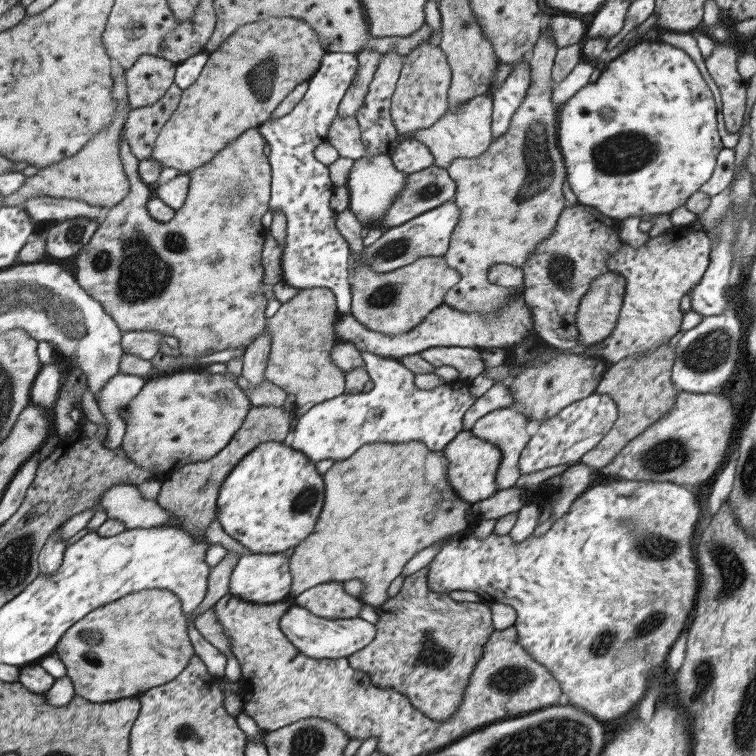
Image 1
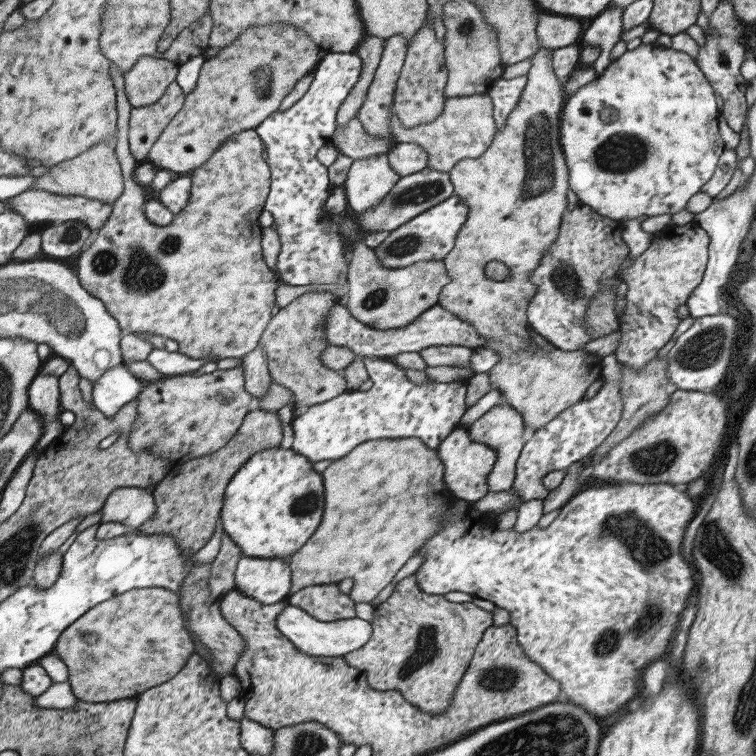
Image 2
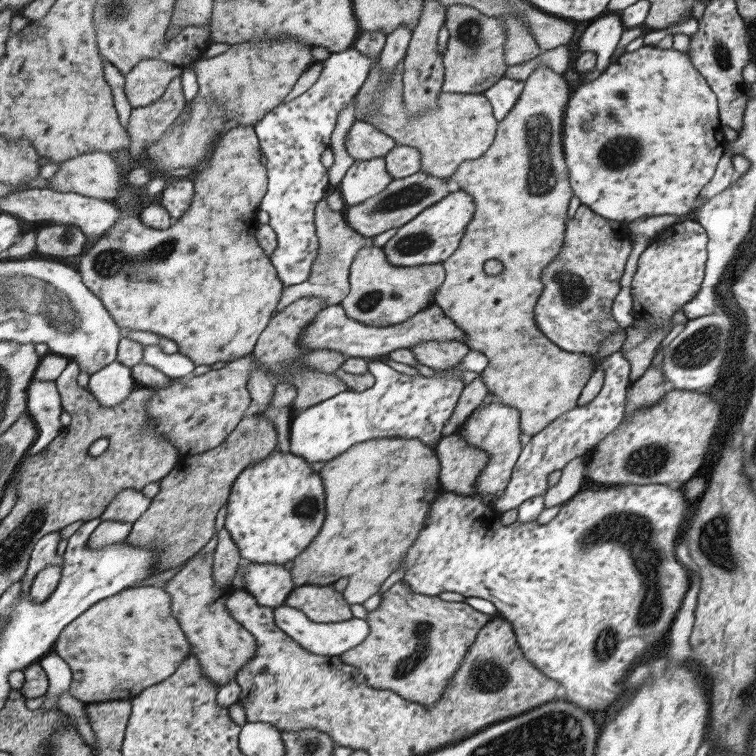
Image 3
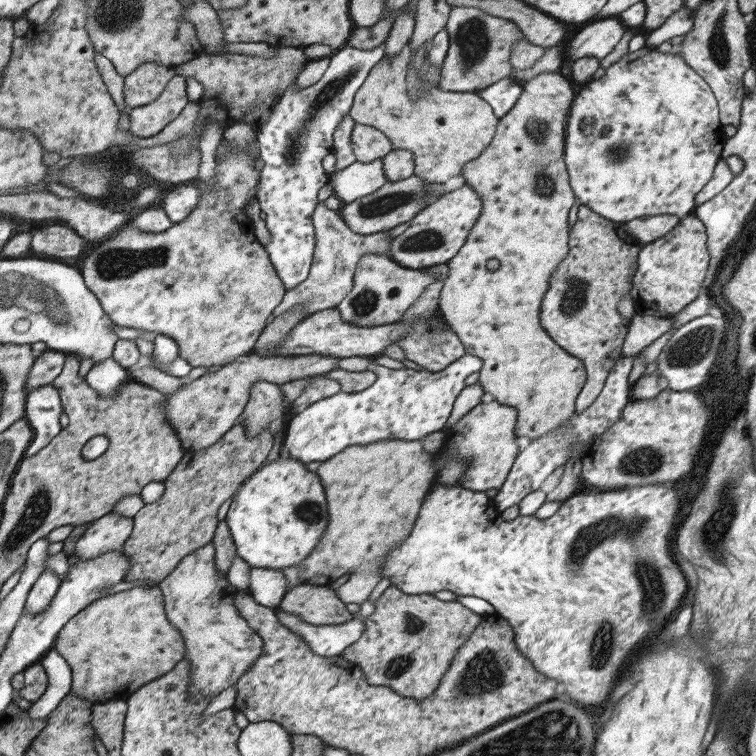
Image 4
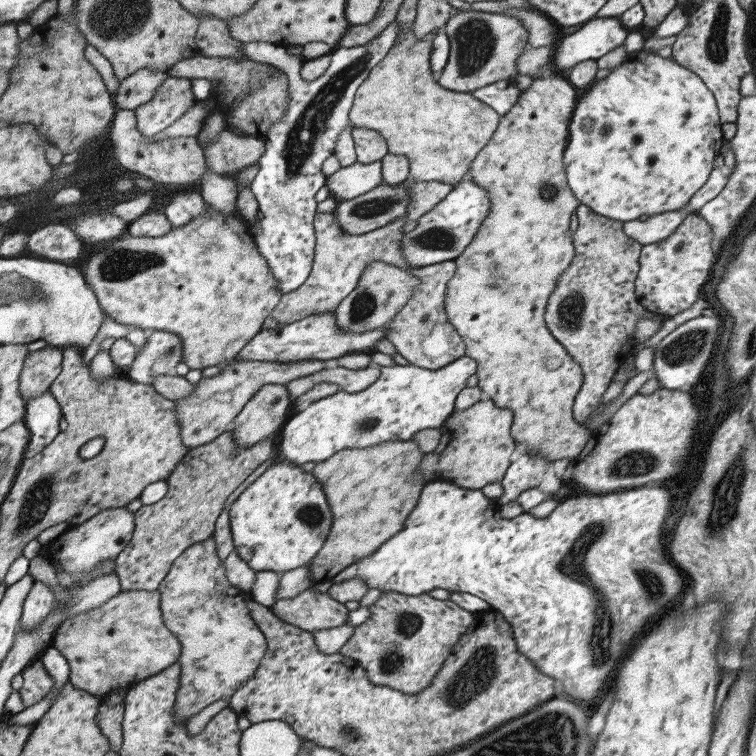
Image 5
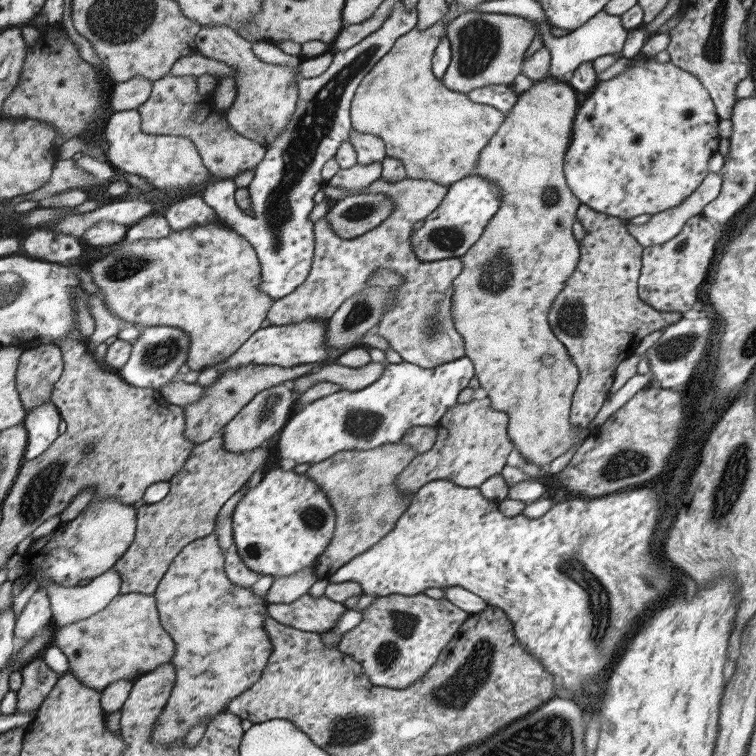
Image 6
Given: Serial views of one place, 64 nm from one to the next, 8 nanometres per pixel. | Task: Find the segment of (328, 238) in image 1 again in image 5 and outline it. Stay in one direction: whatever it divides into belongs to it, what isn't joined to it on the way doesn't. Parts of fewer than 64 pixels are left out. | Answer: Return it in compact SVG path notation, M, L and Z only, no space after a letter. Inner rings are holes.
M393 20L391 24L387 24L387 28L383 32L379 32L379 36L375 36L375 40L369 40L365 46L357 46L357 48L335 48L331 52L331 64L329 68L313 82L305 82L299 76L299 66L301 66L301 58L297 56L289 56L285 52L285 48L269 44L269 42L245 42L243 44L243 54L249 60L261 62L261 64L271 64L275 68L279 68L281 72L287 74L289 80L289 104L287 104L287 114L273 124L273 128L269 128L267 136L261 138L261 142L265 142L265 152L257 162L257 176L253 178L253 182L249 184L249 190L253 192L255 200L257 200L257 210L259 210L259 220L257 222L247 222L243 218L243 222L247 224L247 232L253 238L253 244L259 252L259 256L265 260L265 266L269 268L271 276L277 282L277 290L281 296L287 296L289 292L295 292L307 278L313 266L313 252L315 252L315 226L313 226L313 218L315 218L315 192L327 184L327 176L321 172L323 162L335 154L335 142L339 140L339 134L349 126L349 112L351 112L351 104L355 100L355 92L359 90L359 84L363 84L363 80L367 78L367 72L371 72L371 68L375 68L375 64L379 64L379 60L383 60L389 50L395 44L395 38L399 36L399 24Z

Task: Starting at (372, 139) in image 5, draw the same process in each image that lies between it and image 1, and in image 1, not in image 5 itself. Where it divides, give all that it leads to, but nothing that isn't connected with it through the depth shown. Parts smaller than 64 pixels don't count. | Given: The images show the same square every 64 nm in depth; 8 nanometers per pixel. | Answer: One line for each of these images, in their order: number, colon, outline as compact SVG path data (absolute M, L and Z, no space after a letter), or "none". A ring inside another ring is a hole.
1: M337 114L333 124L329 126L325 142L331 144L337 150L339 158L359 160L369 152L367 146L363 144L363 140L361 140L361 130L359 130L359 124L357 124L355 116L341 118Z
2: M353 118L349 120L347 126L335 130L335 134L331 136L331 144L337 148L337 152L353 160L361 160L361 158L371 158L371 156L389 152L393 146L393 140L369 136L361 120Z
3: M355 120L345 138L347 152L353 160L383 158L395 148L395 140L365 120Z
4: M355 124L351 132L351 150L357 162L373 162L387 156L393 148L387 136L367 124Z

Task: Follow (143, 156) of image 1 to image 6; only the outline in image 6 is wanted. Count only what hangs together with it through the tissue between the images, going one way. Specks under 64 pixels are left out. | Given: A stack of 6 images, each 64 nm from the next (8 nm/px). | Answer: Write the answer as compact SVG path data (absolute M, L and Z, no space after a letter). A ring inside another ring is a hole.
M163 76L151 84L149 98L137 108L141 116L141 132L151 136L183 136L189 138L205 168L213 178L233 180L237 174L245 170L253 170L265 156L265 148L257 142L243 138L235 130L231 130L227 122L227 112L219 110L213 104L213 94L199 94L197 76ZM199 112L195 118L193 114Z

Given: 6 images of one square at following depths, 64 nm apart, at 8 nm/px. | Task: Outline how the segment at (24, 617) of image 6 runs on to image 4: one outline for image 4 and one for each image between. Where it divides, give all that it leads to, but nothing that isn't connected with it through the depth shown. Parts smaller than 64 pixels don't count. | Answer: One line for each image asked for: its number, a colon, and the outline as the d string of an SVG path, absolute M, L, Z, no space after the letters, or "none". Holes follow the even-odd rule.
4: M51 570L41 572L41 576L35 580L35 584L31 586L31 590L27 594L25 610L31 614L45 612L47 606L53 602L59 586L61 586L61 580L55 572L51 572Z
5: M35 582L33 588L29 590L25 602L23 602L23 612L19 620L19 628L31 630L43 624L43 620L53 612L55 608L55 594L53 588L47 586L45 582Z

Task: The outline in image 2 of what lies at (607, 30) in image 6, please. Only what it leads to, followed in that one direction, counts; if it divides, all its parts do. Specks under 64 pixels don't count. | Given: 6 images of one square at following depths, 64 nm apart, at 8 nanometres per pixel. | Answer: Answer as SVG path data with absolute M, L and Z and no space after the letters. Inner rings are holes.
M609 4L595 20L583 30L581 36L581 46L597 46L599 48L599 58L591 64L597 74L603 74L605 68L611 64L609 52L611 48L621 40L621 14L623 6Z

